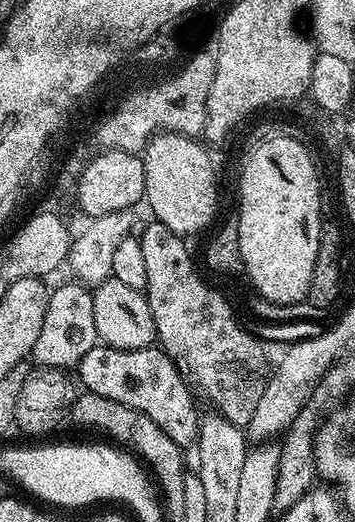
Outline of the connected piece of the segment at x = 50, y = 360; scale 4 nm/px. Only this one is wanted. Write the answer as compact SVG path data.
M68 281L62 286L54 285L49 295L47 312L43 316L43 328L39 328L39 340L35 340L31 355L37 366L54 366L60 370L75 368L83 360L83 356L87 356L87 352L91 352L91 348L98 345L93 290L83 282Z

